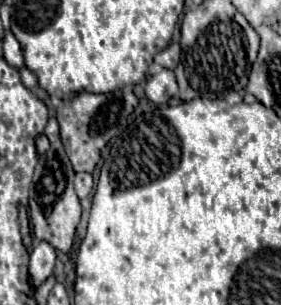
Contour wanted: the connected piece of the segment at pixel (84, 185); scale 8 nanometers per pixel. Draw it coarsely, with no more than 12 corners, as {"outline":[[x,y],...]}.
{"outline":[[77,173],[75,191],[87,197],[95,187],[92,174]]}

